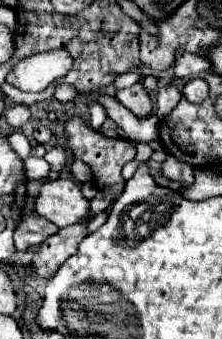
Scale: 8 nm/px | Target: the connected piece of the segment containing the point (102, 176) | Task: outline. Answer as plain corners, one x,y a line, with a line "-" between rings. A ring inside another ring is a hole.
74,117
66,123
66,139
68,139
68,147
72,149
74,157
76,159
82,159
86,165
92,167
94,171
94,181
96,181
96,187
98,191
102,193
108,193
112,197
120,195
122,189
124,189
124,179
120,175
122,167
134,159
136,155
136,147
132,141
126,141
126,139
108,139
108,137
102,137
98,131
90,129
80,117

